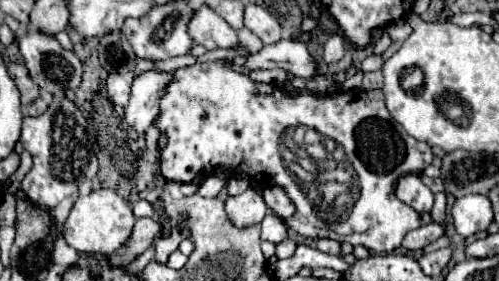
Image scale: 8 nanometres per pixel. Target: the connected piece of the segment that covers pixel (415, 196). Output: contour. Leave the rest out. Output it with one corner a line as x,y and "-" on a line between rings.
405,174
397,180
395,194
401,202
413,206
417,212
429,212
433,206
433,192
421,182
419,174

